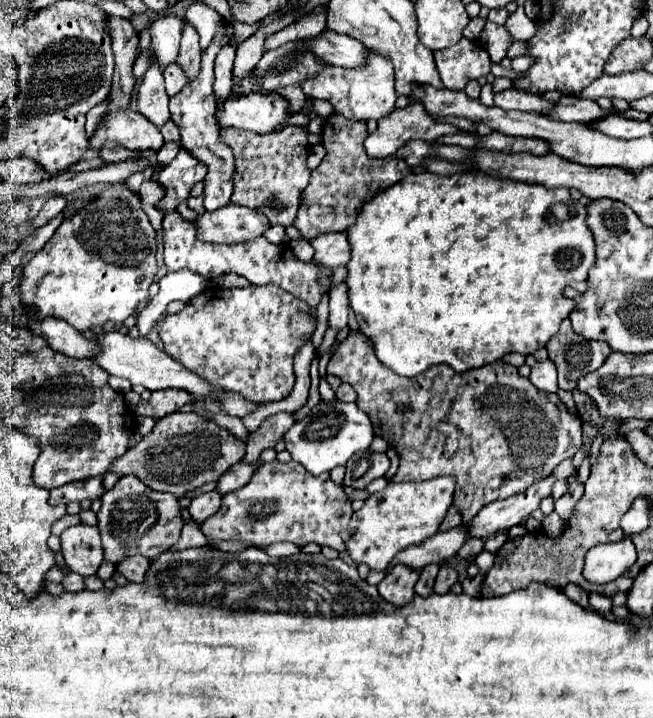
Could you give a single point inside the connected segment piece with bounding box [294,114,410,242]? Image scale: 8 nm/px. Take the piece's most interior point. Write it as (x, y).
(347, 178)

